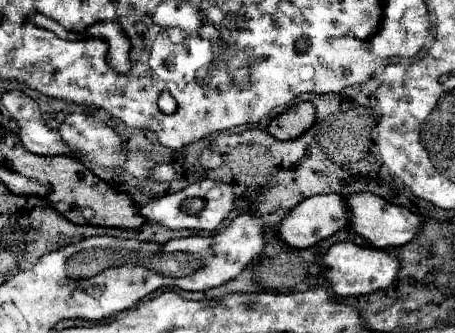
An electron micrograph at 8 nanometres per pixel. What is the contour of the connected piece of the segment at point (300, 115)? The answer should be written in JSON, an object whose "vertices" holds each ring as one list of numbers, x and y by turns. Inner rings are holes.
{"vertices":[[300,102,280,116,276,116,268,124,268,134,272,134,276,140,294,140,302,136,310,126,314,124,314,106,312,102]]}

